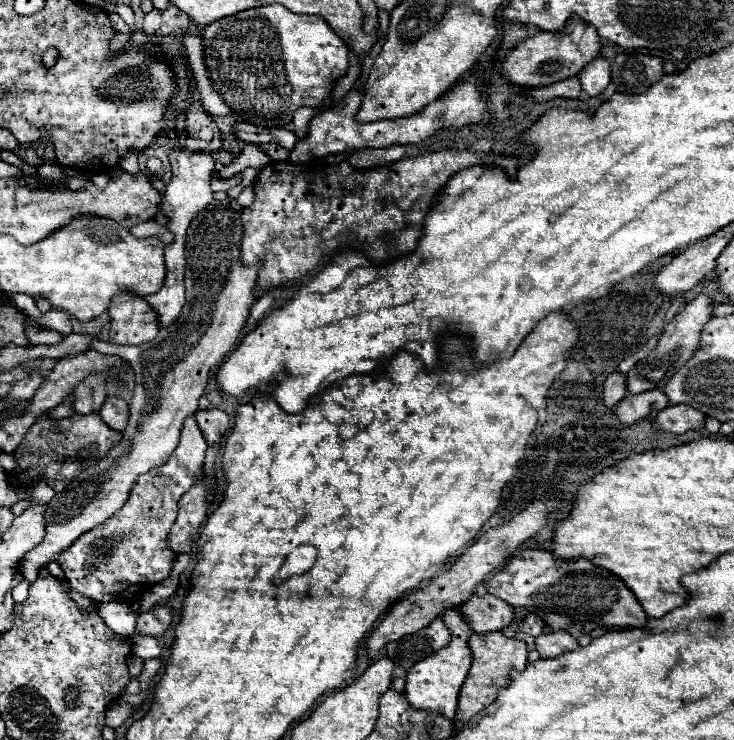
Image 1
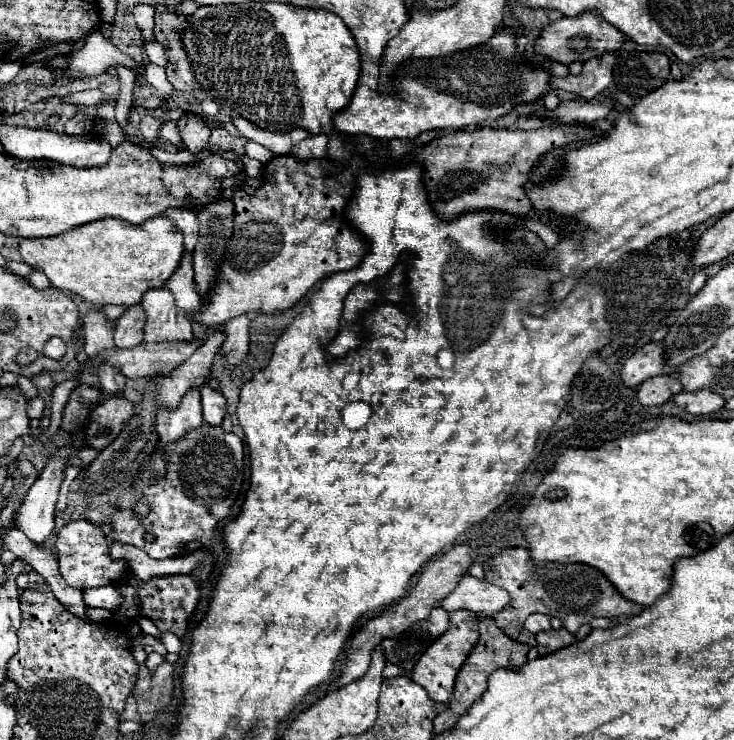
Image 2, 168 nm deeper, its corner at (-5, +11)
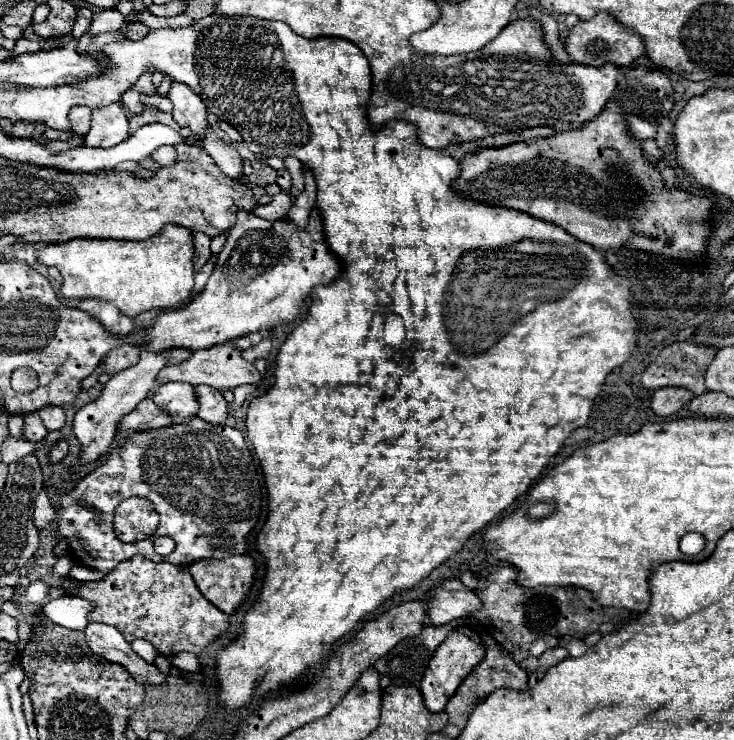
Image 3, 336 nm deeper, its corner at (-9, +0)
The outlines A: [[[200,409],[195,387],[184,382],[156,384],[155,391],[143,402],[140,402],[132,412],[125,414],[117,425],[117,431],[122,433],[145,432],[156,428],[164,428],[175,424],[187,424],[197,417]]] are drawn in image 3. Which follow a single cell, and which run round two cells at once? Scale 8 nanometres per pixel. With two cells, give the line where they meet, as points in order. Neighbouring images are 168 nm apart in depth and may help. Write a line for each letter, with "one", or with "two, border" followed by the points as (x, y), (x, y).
A: two, border (150, 396), (167, 414), (171, 424)

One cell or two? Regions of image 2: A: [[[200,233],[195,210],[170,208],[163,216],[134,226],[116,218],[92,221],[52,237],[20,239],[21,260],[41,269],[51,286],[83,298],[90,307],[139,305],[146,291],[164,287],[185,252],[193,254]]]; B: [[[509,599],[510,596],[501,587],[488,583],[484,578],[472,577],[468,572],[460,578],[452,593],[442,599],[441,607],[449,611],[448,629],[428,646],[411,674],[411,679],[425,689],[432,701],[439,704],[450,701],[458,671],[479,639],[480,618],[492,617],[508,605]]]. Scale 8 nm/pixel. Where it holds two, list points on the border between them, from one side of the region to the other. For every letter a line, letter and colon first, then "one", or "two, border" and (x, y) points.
A: two, border (162, 216), (169, 218), (182, 233), (185, 251)
B: two, border (449, 612), (457, 609), (467, 609), (480, 617)

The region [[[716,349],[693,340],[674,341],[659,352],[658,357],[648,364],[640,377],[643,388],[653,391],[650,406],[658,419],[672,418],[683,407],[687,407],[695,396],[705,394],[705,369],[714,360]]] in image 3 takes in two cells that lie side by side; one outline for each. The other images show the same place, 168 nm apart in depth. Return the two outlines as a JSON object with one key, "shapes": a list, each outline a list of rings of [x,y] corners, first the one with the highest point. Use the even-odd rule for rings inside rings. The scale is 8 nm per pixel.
{"shapes":[[[[693,340],[674,341],[671,346],[666,346],[659,352],[658,357],[648,364],[640,377],[643,388],[657,390],[665,387],[682,387],[693,392],[695,396],[705,394],[705,369],[714,360],[716,349],[701,344],[696,344]]],[[[665,387],[653,390],[650,406],[658,419],[672,418],[683,407],[687,407],[695,394],[682,387]]]]}

